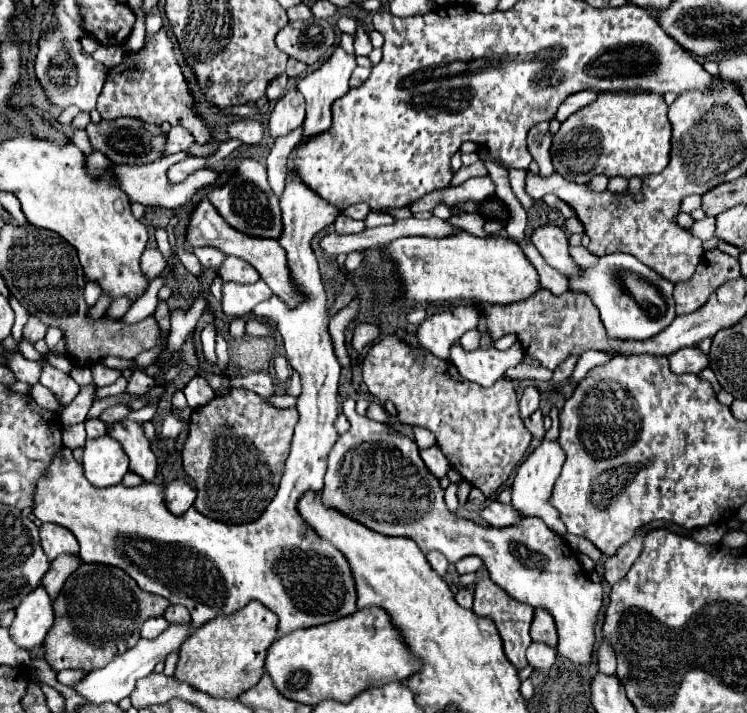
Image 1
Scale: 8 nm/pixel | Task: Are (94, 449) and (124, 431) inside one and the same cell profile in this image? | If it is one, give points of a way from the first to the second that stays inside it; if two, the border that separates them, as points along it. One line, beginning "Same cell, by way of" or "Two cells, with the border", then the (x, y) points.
Two cells, with the border (108, 433), (112, 436), (112, 439), (119, 442), (120, 447), (123, 447), (125, 454), (128, 456), (130, 460), (128, 471)

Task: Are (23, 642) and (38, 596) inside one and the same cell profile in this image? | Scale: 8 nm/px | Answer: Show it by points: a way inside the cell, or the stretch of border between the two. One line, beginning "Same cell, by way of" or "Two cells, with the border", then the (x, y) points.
Same cell, by way of (18, 638)

